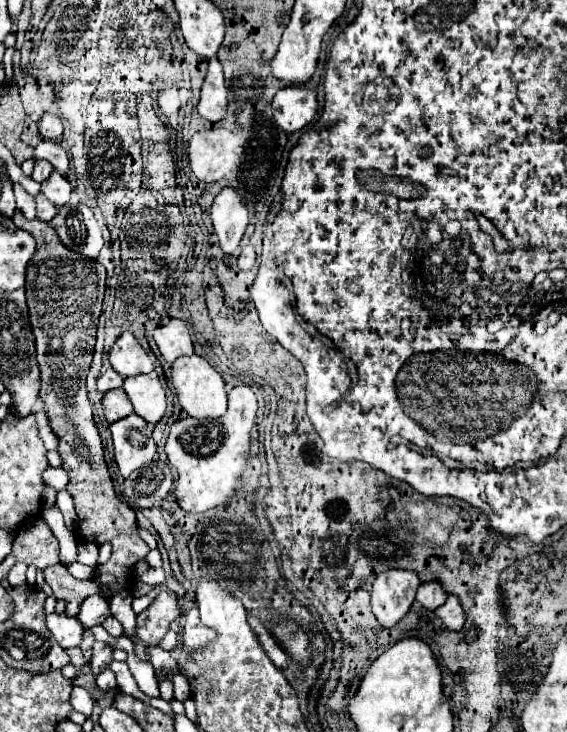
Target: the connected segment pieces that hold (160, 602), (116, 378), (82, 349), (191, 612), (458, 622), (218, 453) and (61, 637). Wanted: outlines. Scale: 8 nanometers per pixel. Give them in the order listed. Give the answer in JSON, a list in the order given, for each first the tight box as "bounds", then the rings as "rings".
[{"bounds":[134,589,180,661],"rings":[[[162,589],[150,603],[150,607],[138,615],[138,625],[136,625],[138,641],[134,645],[136,655],[148,661],[146,647],[158,645],[158,641],[168,633],[170,623],[178,617],[180,617],[178,597],[170,589]]]},{"bounds":[98,369,124,393],"rings":[[[108,369],[108,371],[106,371],[104,375],[100,375],[100,379],[98,379],[98,391],[106,393],[106,391],[112,391],[112,389],[122,387],[122,383],[124,383],[124,379],[122,379],[114,369]]]},{"bounds":[12,211,148,615],"rings":[[[20,211],[12,217],[14,225],[28,231],[36,239],[36,253],[28,263],[26,271],[26,301],[32,323],[32,333],[36,337],[36,359],[40,365],[40,399],[46,405],[46,415],[50,429],[58,437],[58,455],[62,459],[62,469],[68,473],[68,491],[74,499],[78,523],[74,525],[74,535],[80,541],[90,541],[96,545],[110,543],[112,555],[104,569],[96,569],[92,581],[56,581],[52,579],[52,569],[46,569],[46,583],[52,587],[54,597],[66,601],[68,615],[80,611],[80,603],[90,595],[102,595],[108,601],[118,591],[130,591],[134,579],[134,565],[146,557],[148,545],[138,535],[136,513],[122,505],[116,497],[114,483],[110,479],[102,441],[98,429],[92,421],[92,403],[86,397],[86,377],[92,363],[92,353],[96,339],[82,339],[84,333],[96,333],[98,317],[102,311],[106,271],[98,261],[86,259],[64,247],[56,231],[40,219],[24,219]]]},{"bounds":[182,607,214,649],"rings":[[[190,607],[184,613],[184,625],[182,625],[182,637],[184,637],[184,647],[188,649],[198,649],[204,643],[214,639],[214,631],[210,627],[204,627],[200,617],[198,617],[198,607]]]},{"bounds":[434,595,464,631],"rings":[[[448,595],[446,603],[442,607],[438,607],[434,613],[436,613],[438,619],[442,619],[444,629],[462,631],[462,627],[464,627],[464,611],[462,611],[462,605],[458,603],[458,599],[454,595]]]},{"bounds":[166,387,256,513],"rings":[[[234,387],[228,393],[228,411],[220,419],[200,421],[194,417],[182,417],[172,423],[166,439],[166,455],[172,467],[178,471],[178,485],[174,497],[178,505],[188,513],[202,513],[224,503],[236,483],[242,479],[242,471],[248,465],[250,431],[256,423],[256,395],[250,387]]]},{"bounds":[46,613,84,649],"rings":[[[56,613],[46,615],[46,627],[54,635],[54,639],[62,645],[62,649],[78,647],[84,635],[82,625],[68,615],[56,615]]]}]

